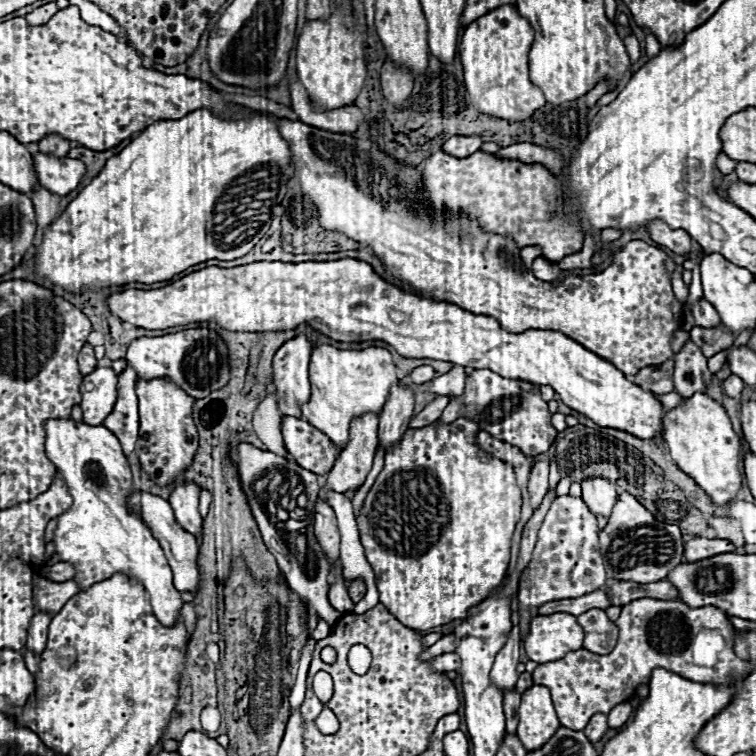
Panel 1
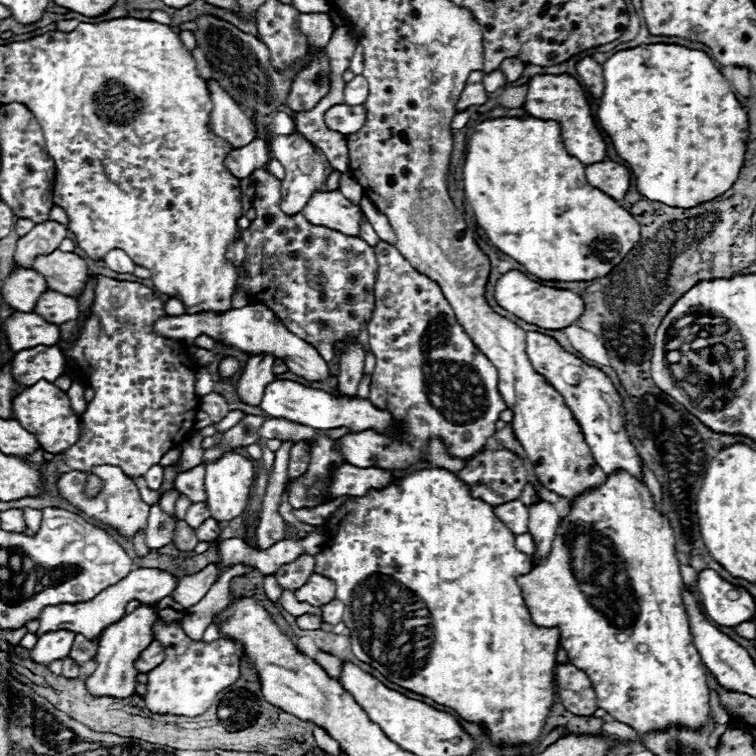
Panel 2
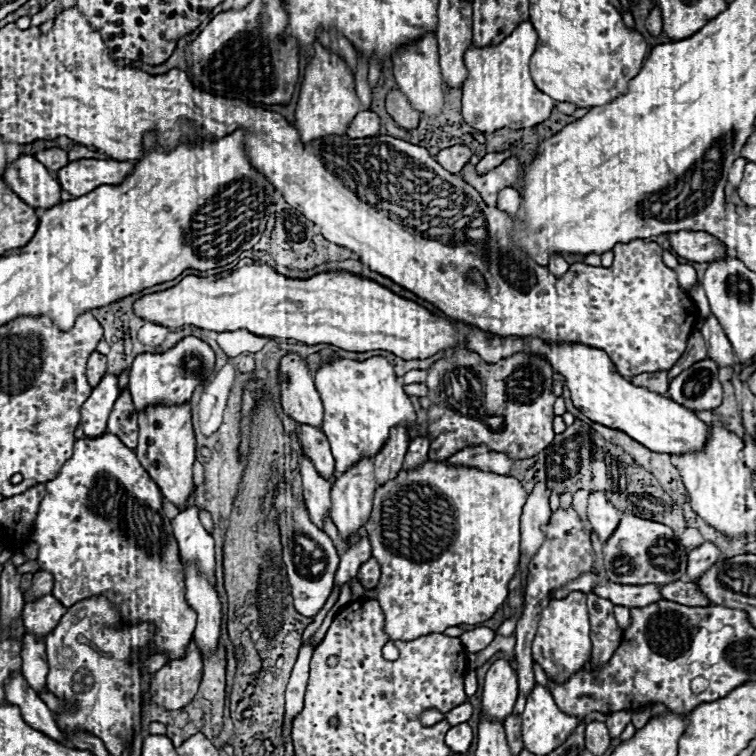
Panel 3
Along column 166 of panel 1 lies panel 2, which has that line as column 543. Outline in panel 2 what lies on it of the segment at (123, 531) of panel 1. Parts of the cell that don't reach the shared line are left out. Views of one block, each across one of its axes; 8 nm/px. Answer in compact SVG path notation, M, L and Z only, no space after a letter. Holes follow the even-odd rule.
M618 472L614 476L606 478L606 484L602 484L602 488L596 488L592 492L586 492L582 496L576 498L576 502L572 504L572 512L568 518L562 520L554 544L552 544L552 552L548 556L548 560L542 560L540 564L536 564L532 568L530 574L518 578L518 584L524 590L524 600L532 612L532 620L538 626L546 626L546 628L558 628L560 630L560 646L566 650L568 662L580 670L584 670L596 690L598 696L598 708L610 712L610 716L622 724L628 724L630 728L634 728L638 734L648 734L648 732L658 732L658 730L666 730L668 726L674 728L690 728L690 730L700 730L708 720L710 720L710 688L706 684L706 674L704 674L704 662L700 658L700 654L694 648L692 642L692 632L690 632L690 624L688 624L688 614L684 610L680 592L684 588L682 584L682 576L680 576L680 566L674 554L674 532L666 520L666 516L660 516L654 508L654 500L648 492L648 488L638 482L636 478L632 478L626 472Z

